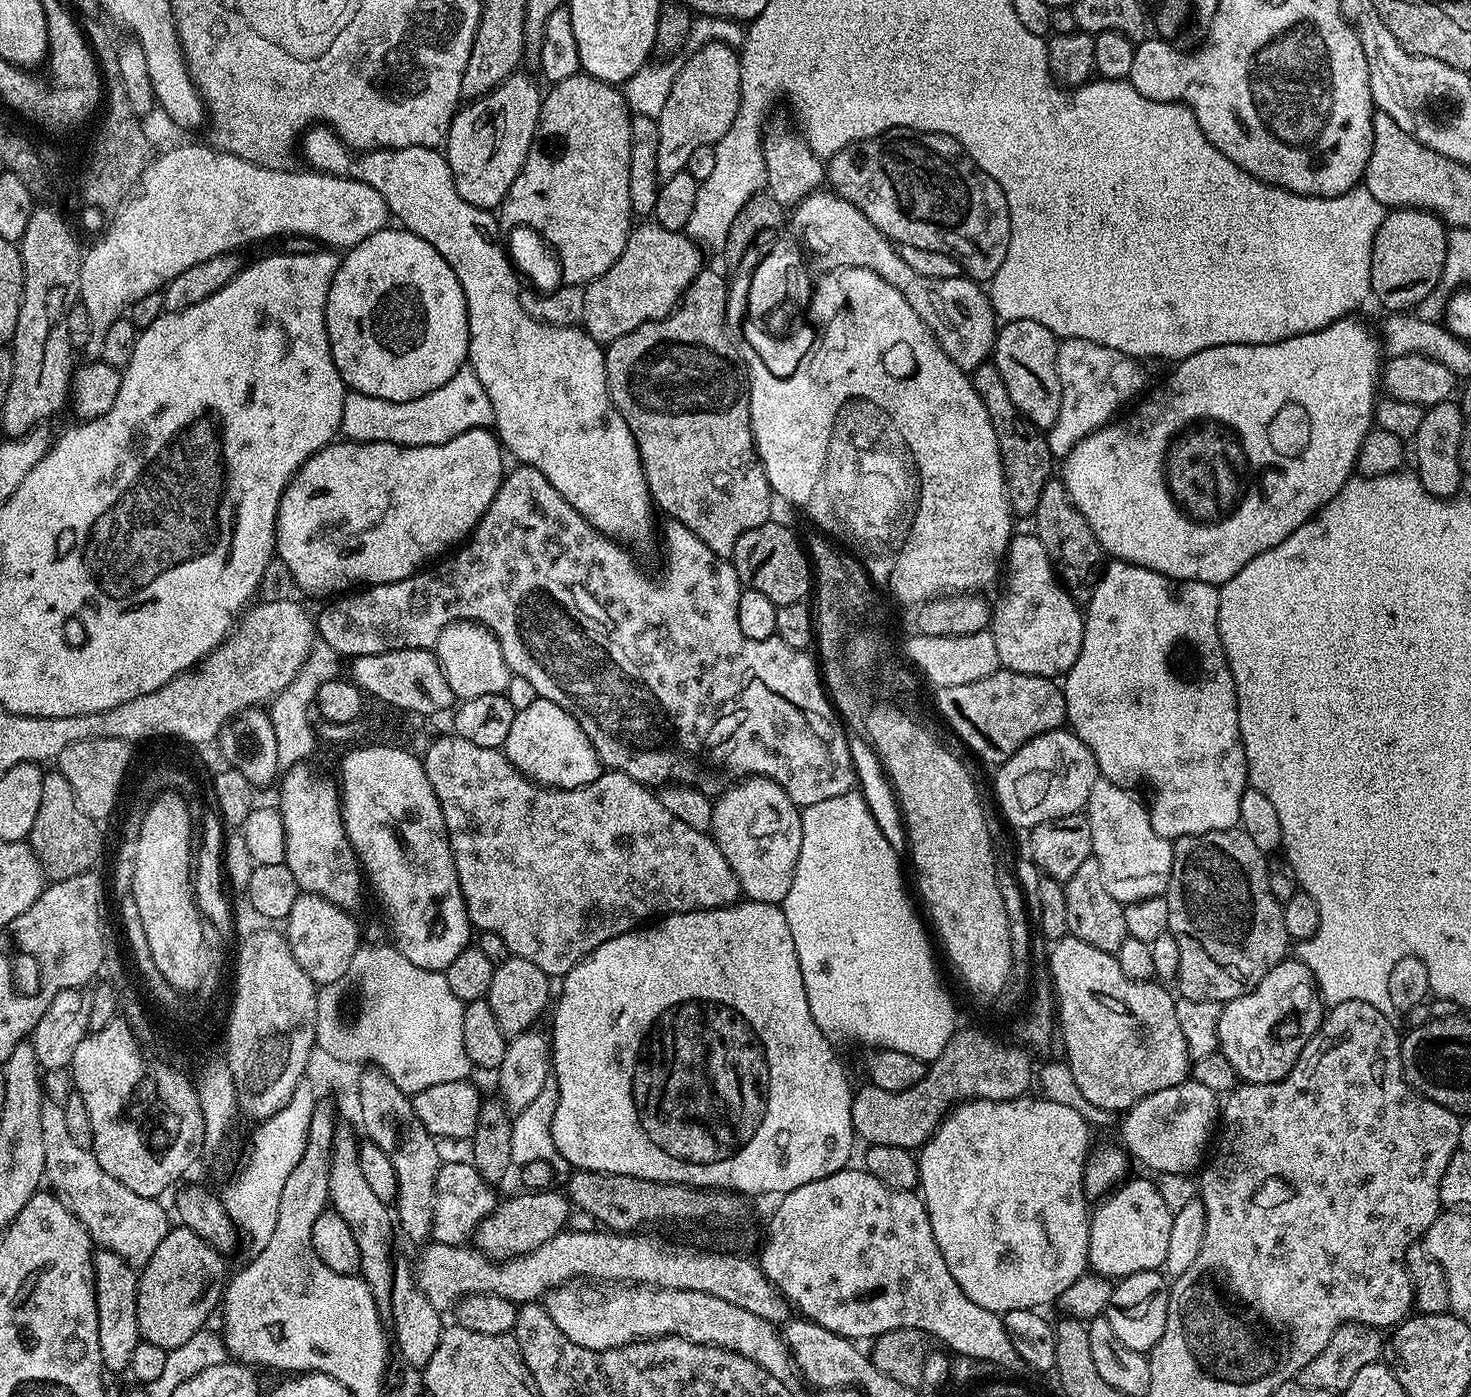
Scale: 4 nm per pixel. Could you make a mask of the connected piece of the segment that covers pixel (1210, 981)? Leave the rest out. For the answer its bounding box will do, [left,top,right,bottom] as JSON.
[1166,827,1290,1002]

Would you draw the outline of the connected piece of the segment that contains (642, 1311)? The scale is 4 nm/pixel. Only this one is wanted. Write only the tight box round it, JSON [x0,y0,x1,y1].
[546,1282,790,1381]

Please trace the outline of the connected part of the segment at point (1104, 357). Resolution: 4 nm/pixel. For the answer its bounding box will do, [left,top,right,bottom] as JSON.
[1046,338,1145,457]

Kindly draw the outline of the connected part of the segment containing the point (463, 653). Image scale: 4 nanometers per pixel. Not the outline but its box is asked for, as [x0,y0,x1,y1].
[434,620,513,701]

